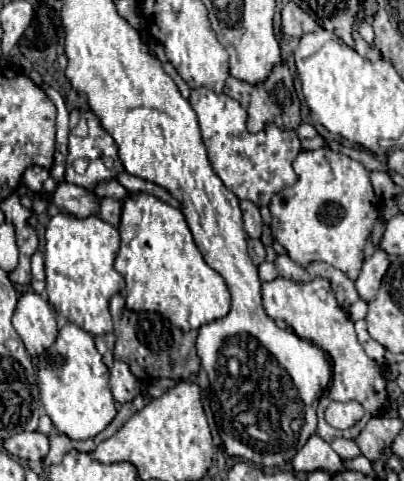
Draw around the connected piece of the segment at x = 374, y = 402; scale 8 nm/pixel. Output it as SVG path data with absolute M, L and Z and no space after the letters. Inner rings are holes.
M278 276L272 282L262 282L262 306L272 320L284 320L300 338L322 348L332 362L332 384L330 384L328 392L320 398L320 404L318 404L320 438L324 438L326 442L332 442L332 438L336 438L336 436L354 438L366 426L366 422L372 416L376 416L380 412L380 408L384 406L384 402L388 398L386 378L382 374L382 368L364 352L364 348L356 340L354 322L348 318L344 308L338 306L334 292L330 288L330 282L324 278L314 278L310 282L294 282L294 280L286 280L286 278ZM332 400L338 400L338 402L356 400L362 404L364 416L352 428L336 430L324 420L324 410Z

